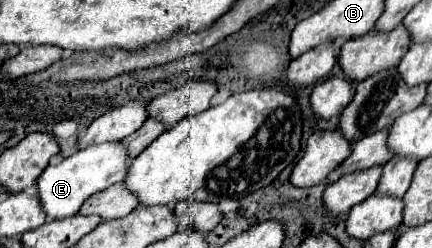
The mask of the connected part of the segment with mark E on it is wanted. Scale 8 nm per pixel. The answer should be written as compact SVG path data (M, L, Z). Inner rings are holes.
M104 143L104 145L80 149L74 155L66 157L64 161L56 165L48 165L44 173L38 177L38 197L46 213L46 221L56 221L56 219L66 219L76 215L80 205L90 195L120 183L124 179L124 171L128 163L130 159L122 143Z

